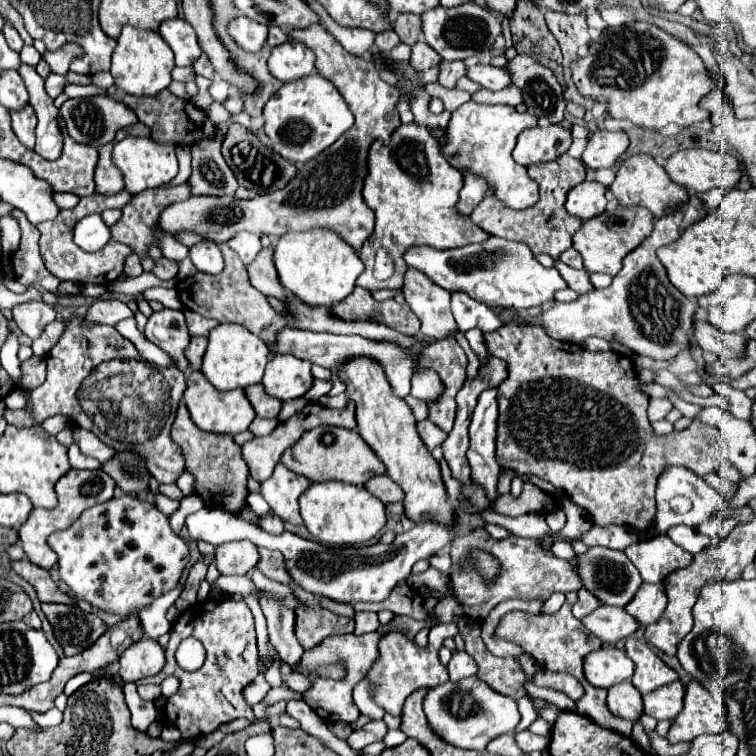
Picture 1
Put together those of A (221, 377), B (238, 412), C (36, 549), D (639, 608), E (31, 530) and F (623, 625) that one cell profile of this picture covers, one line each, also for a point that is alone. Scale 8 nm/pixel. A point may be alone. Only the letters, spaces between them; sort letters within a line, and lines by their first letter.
A
B
C E
D
F

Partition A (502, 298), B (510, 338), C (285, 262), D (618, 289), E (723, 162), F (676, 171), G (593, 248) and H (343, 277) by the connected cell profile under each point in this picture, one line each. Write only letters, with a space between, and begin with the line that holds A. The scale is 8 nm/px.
A
B
C H
D
E F
G

